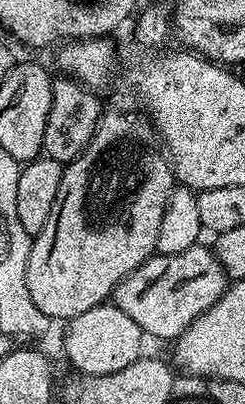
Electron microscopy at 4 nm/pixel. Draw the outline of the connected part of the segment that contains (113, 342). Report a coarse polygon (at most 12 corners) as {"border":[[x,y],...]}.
{"border":[[112,303],[68,320],[63,349],[82,376],[142,356],[144,332]]}

